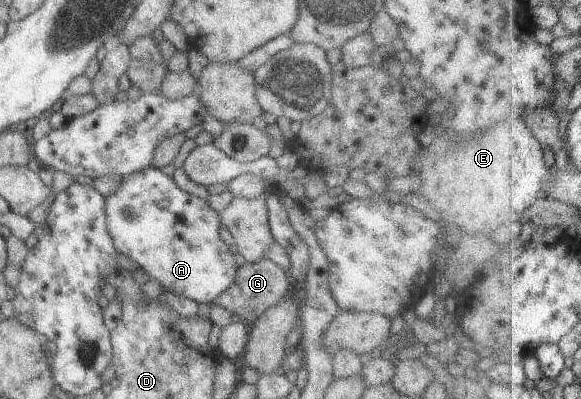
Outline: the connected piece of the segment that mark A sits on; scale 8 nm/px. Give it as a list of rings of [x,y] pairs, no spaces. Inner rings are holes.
[[[148,165],[125,175],[114,192],[105,196],[103,211],[105,225],[116,252],[136,262],[138,268],[142,268],[148,278],[157,282],[163,291],[179,294],[198,304],[208,304],[232,284],[237,267],[234,255],[218,235],[220,221],[217,212],[203,199],[178,189],[171,176],[163,174],[159,169]]]

